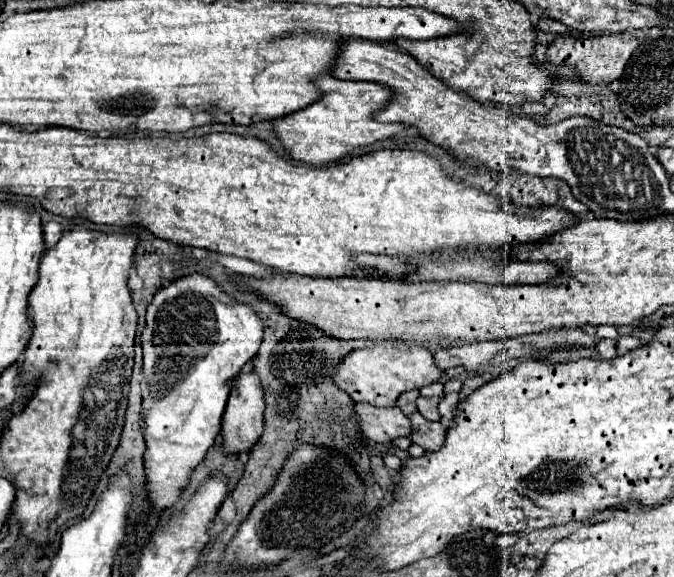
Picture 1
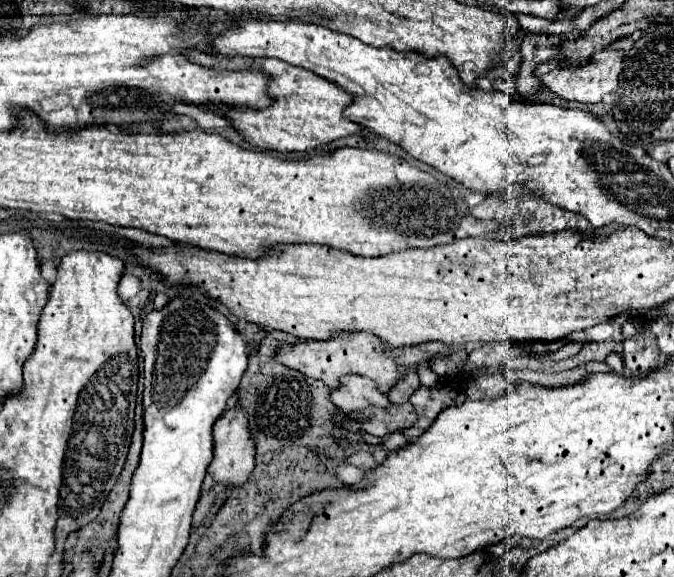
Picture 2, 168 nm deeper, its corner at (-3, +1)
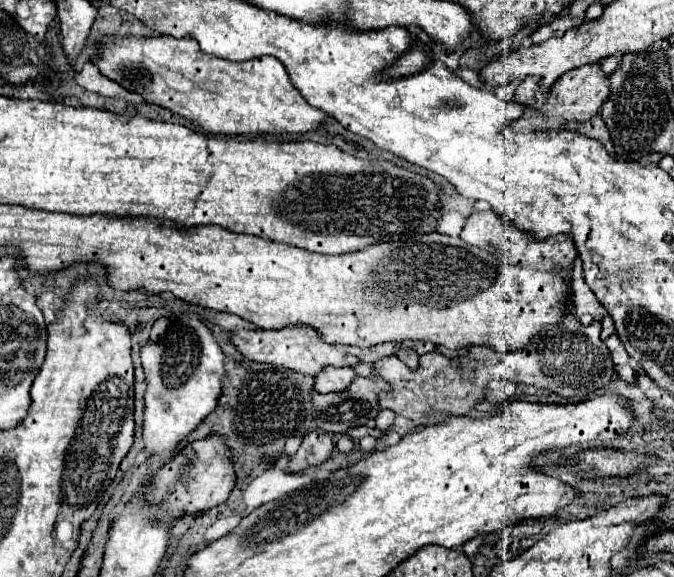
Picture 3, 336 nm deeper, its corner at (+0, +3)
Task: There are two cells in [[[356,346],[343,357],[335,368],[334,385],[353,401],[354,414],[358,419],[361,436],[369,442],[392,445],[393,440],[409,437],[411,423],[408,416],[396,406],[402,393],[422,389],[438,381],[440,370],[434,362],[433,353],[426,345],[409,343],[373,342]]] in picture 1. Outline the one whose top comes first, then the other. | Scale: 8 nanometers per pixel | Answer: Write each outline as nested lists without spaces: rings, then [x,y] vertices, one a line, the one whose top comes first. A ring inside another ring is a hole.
[[[373,342],[364,343],[366,347],[356,346],[343,357],[335,368],[334,385],[345,392],[355,403],[391,407],[396,406],[402,393],[422,389],[438,381],[440,370],[434,362],[433,353],[426,345],[409,343]]]
[[[362,402],[354,404],[361,436],[369,442],[392,445],[393,440],[409,437],[411,423],[398,406],[381,407]]]

